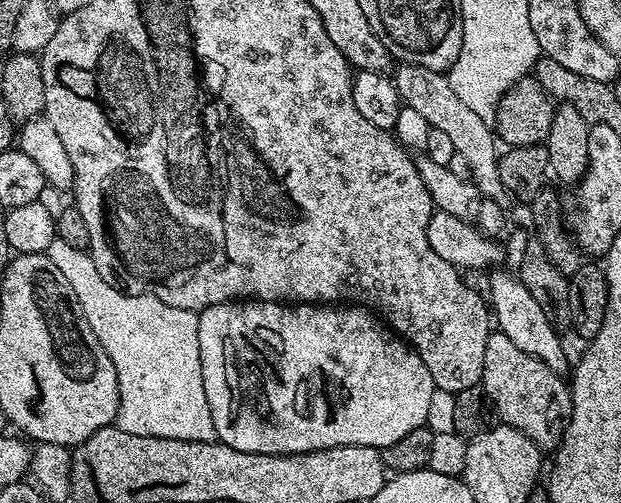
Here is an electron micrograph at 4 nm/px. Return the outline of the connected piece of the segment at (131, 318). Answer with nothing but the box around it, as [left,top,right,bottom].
[48,238,215,439]

